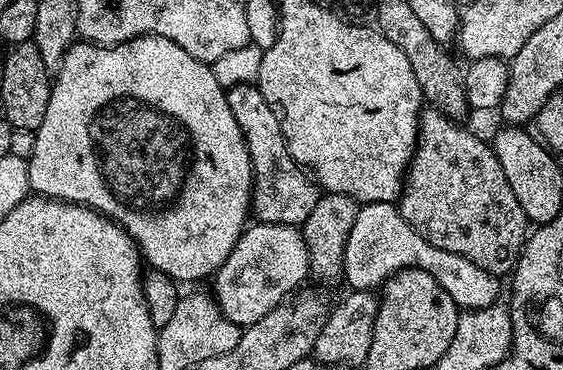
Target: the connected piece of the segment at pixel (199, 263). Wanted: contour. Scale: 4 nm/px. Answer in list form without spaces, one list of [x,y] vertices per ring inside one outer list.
[[[138,35],[113,47],[97,43],[76,41],[65,53],[53,75],[49,109],[45,109],[45,121],[35,130],[33,153],[27,160],[27,172],[31,182],[30,190],[37,195],[61,199],[64,203],[79,203],[83,207],[94,207],[96,211],[112,219],[131,234],[131,240],[139,246],[139,254],[148,268],[165,273],[180,284],[191,283],[194,279],[214,276],[216,271],[232,253],[237,241],[248,226],[251,210],[251,192],[255,182],[253,165],[241,125],[233,117],[233,109],[227,100],[226,90],[214,76],[212,68],[206,63],[189,57],[181,45],[160,35]]]

